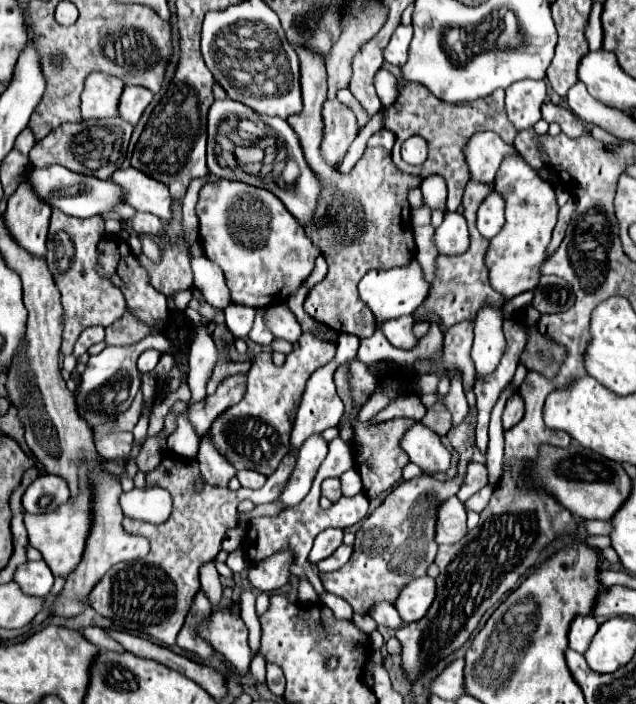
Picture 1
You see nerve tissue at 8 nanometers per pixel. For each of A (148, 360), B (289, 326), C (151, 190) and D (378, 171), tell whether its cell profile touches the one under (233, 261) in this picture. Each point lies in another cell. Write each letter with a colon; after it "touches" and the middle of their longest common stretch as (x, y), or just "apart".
A: apart
B: touches (275, 304)
C: apart
D: touches (312, 241)

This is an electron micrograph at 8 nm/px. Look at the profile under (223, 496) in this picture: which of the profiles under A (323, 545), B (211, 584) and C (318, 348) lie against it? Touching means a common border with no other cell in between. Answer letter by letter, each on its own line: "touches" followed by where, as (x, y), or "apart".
A: apart
B: touches (198, 572)
C: touches (278, 465)

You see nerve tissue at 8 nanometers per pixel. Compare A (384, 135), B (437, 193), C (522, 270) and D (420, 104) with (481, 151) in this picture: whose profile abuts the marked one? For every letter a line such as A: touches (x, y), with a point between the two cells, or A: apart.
A: apart
B: apart
C: touches (500, 165)
D: touches (476, 133)

